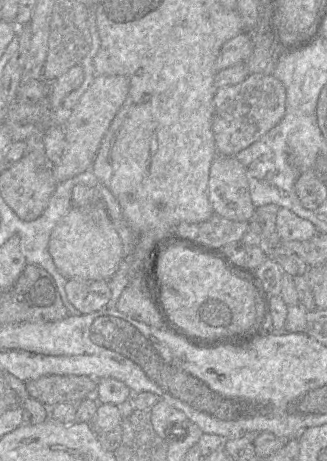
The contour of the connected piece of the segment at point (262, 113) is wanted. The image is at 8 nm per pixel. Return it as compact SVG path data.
M249 74L237 85L217 89L213 105L212 130L217 153L234 157L259 140L283 119L286 111L286 89L274 75Z

